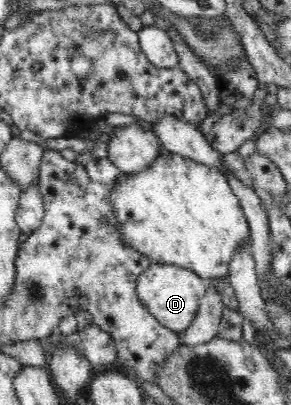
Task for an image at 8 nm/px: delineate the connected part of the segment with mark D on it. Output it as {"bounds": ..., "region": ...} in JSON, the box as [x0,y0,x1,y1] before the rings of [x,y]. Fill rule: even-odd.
{"bounds":[136,261,207,333],"region":[[[152,261],[136,281],[136,293],[142,307],[164,327],[180,333],[196,316],[199,301],[204,298],[207,286],[191,270],[171,262]]]}

